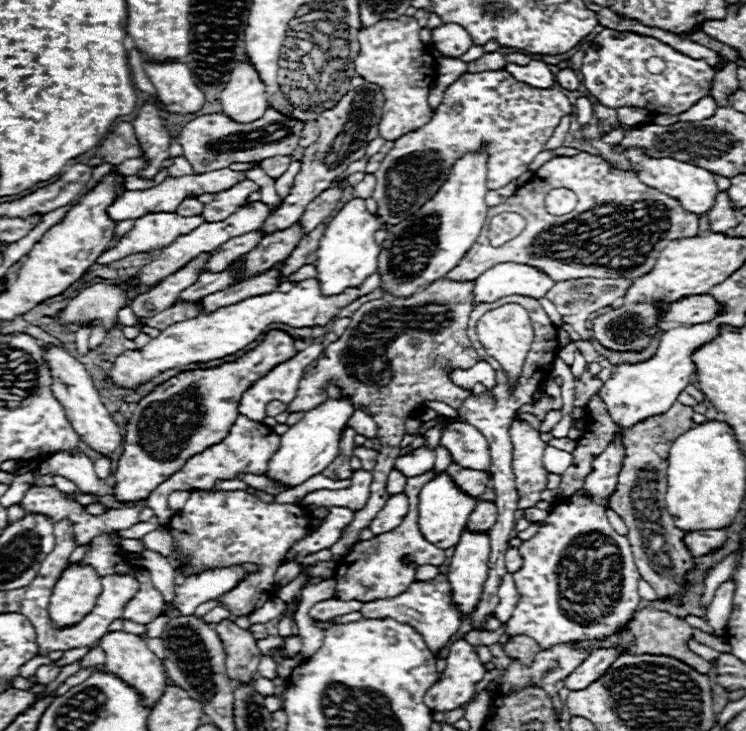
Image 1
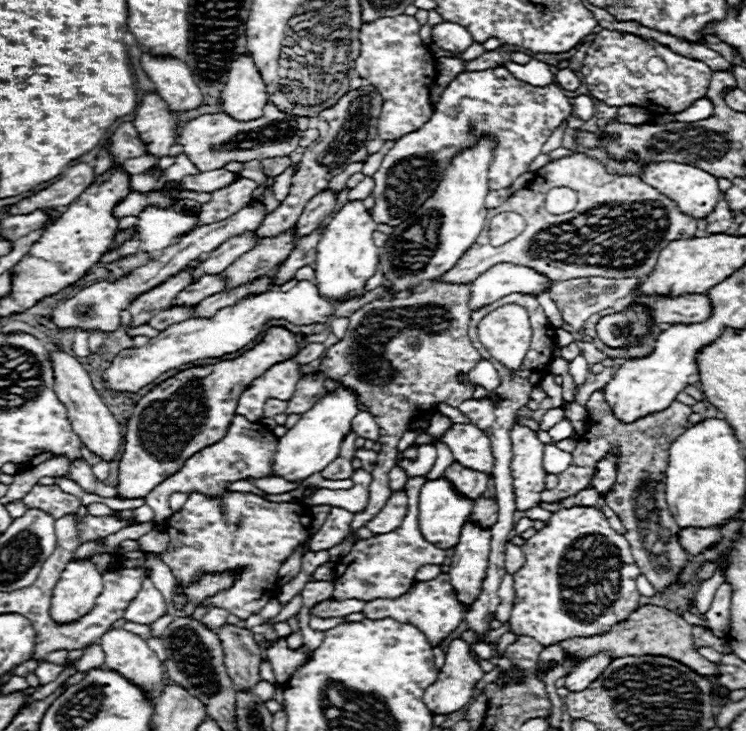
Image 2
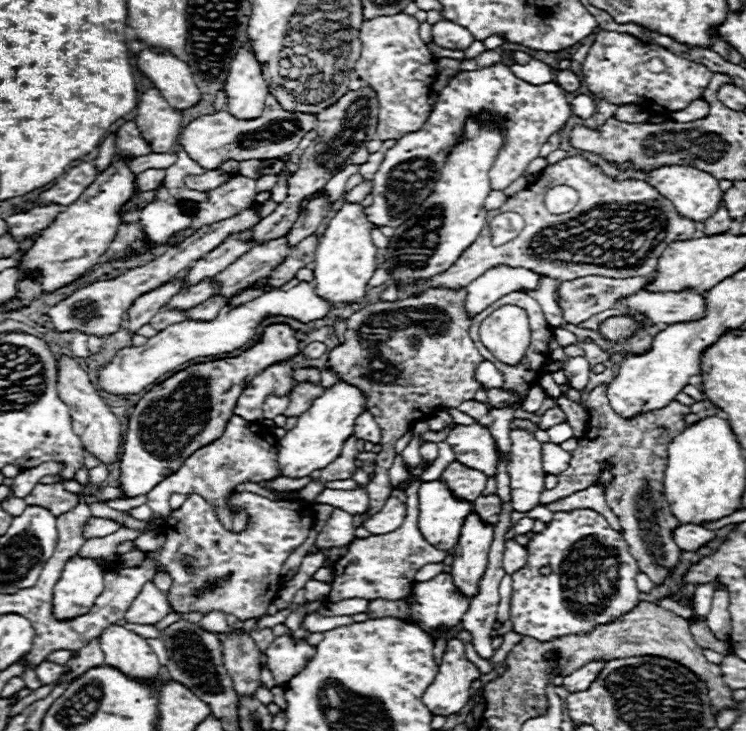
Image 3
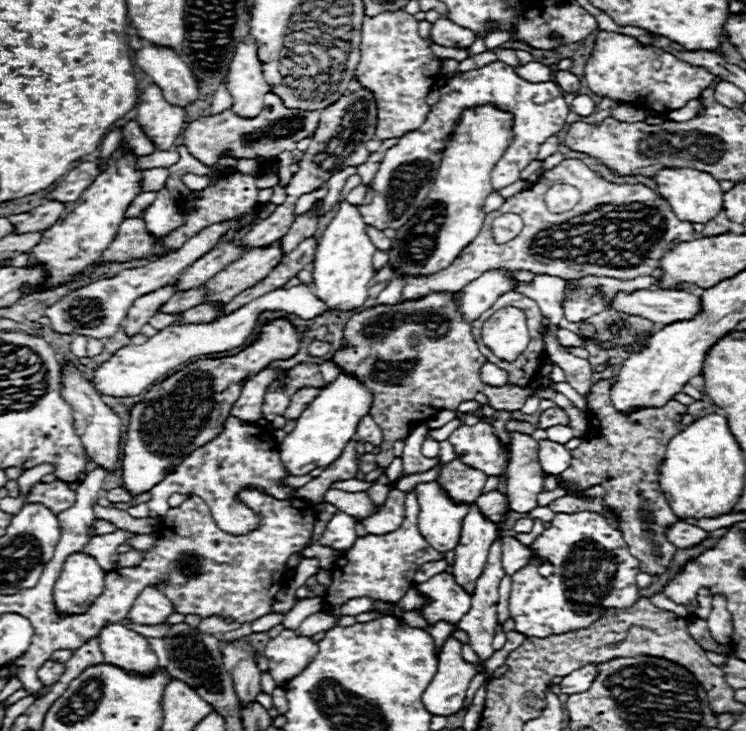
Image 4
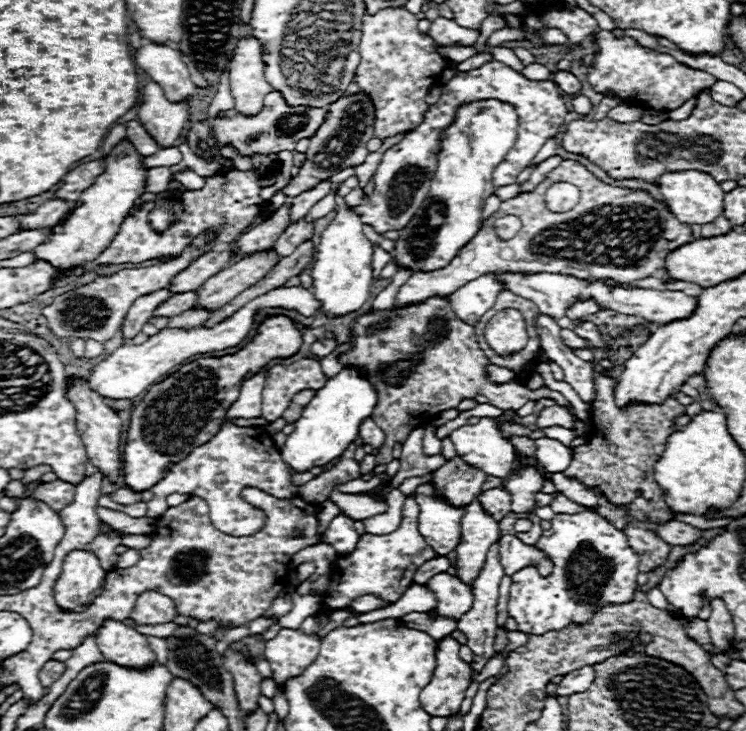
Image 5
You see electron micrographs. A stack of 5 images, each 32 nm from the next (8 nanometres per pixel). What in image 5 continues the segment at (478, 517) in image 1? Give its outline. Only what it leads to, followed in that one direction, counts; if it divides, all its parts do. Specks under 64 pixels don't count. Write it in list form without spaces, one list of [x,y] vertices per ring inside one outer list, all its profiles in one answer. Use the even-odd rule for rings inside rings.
[[[492,488],[478,496],[478,502],[494,520],[502,520],[510,512],[510,494],[504,488]]]

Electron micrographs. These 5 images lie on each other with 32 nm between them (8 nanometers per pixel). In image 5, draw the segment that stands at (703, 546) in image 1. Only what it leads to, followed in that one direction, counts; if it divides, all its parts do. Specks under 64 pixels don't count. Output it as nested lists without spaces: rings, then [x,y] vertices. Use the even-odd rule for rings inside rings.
[[[672,520],[672,522],[666,522],[658,528],[658,534],[670,542],[672,546],[686,546],[686,544],[692,544],[696,542],[700,536],[702,536],[702,530],[690,526],[690,524],[684,524],[684,522],[678,522],[678,520]]]

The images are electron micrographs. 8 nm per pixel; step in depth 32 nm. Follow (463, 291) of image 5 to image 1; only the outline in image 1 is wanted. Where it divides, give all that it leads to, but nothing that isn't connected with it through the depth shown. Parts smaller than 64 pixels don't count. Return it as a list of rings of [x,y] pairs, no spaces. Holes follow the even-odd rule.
[[[506,262],[498,264],[490,270],[486,270],[482,276],[476,278],[474,286],[474,302],[494,302],[504,296],[520,294],[520,296],[530,296],[530,298],[542,298],[550,288],[554,286],[554,280],[526,264],[516,264],[516,262]]]

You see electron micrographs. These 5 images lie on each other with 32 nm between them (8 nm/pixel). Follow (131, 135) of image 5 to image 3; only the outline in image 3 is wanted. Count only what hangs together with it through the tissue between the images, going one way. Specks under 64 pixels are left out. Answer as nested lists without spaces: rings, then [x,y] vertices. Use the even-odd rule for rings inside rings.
[[[126,122],[116,130],[116,154],[122,158],[134,158],[150,154],[148,142],[140,136],[134,122]]]

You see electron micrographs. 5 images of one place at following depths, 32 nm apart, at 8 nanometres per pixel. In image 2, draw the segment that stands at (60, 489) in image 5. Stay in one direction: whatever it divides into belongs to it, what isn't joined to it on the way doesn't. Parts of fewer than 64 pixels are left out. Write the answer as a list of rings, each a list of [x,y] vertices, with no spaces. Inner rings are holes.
[[[56,484],[54,486],[34,486],[26,498],[22,500],[26,508],[38,508],[46,510],[54,520],[66,516],[66,514],[76,514],[80,508],[80,500],[72,494],[62,492]]]

